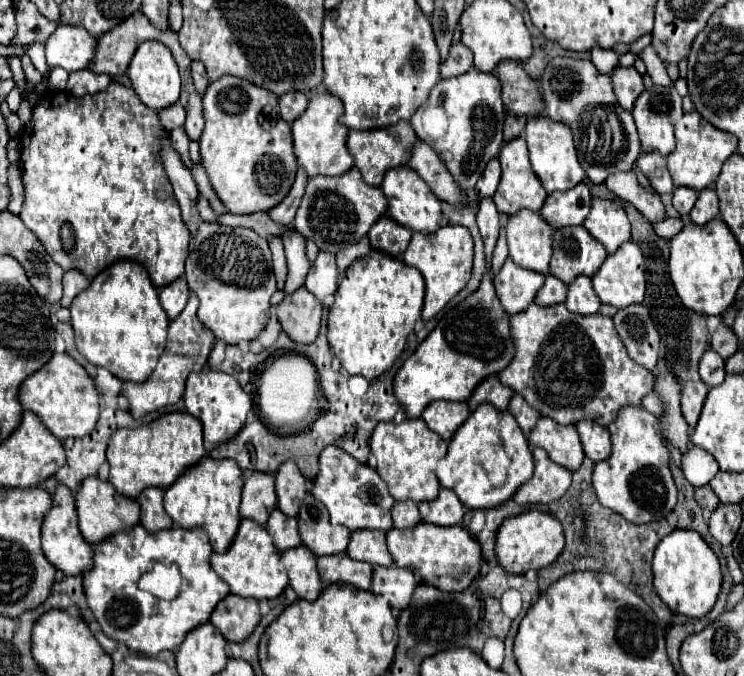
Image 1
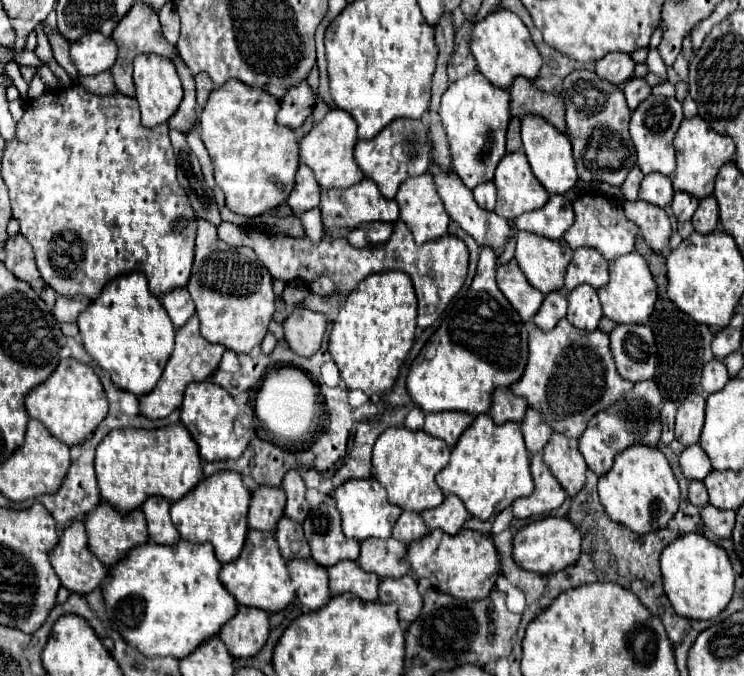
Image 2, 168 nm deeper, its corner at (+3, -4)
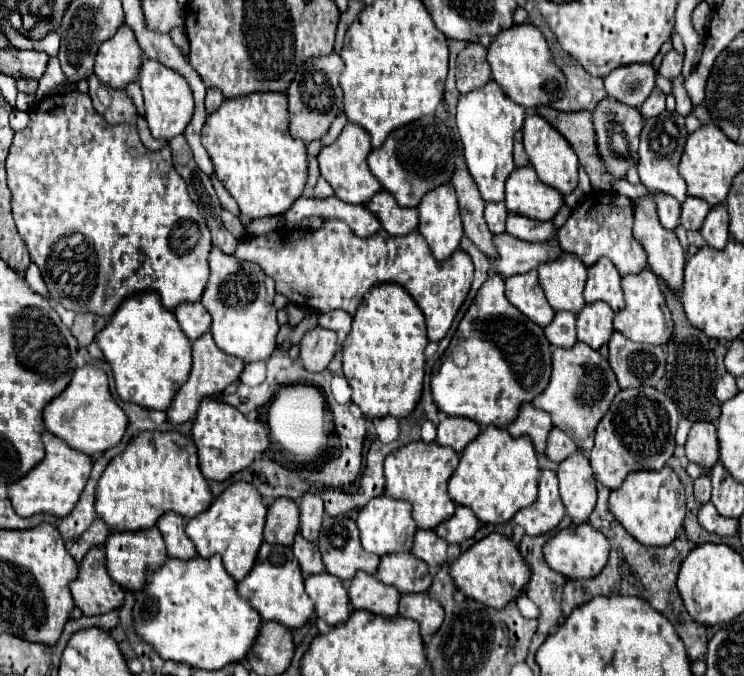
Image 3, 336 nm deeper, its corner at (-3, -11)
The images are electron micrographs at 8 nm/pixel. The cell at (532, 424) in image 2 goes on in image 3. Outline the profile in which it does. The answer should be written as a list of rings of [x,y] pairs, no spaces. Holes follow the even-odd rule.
[[[551,429],[551,433],[549,433],[549,437],[547,437],[547,447],[545,447],[545,457],[549,459],[549,461],[555,461],[555,463],[559,463],[559,461],[563,461],[567,455],[571,455],[571,453],[575,453],[575,443],[563,433],[563,431],[559,431],[559,429]]]

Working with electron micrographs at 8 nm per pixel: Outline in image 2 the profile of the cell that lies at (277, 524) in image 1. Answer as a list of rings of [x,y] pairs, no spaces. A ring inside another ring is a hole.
[[[281,518],[279,526],[275,530],[275,538],[279,542],[281,554],[285,560],[297,560],[297,558],[309,558],[309,544],[303,536],[303,528],[299,522],[289,520],[289,518]]]

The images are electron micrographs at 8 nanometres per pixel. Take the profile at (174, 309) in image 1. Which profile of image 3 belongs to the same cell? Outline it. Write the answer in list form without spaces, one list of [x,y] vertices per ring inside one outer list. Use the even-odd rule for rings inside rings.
[[[199,301],[181,303],[173,313],[179,321],[179,327],[191,341],[195,341],[199,335],[207,333],[211,327],[211,315],[207,315],[207,309]]]

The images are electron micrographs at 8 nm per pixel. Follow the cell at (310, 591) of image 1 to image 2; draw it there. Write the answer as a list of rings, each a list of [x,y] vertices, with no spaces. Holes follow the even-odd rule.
[[[291,560],[289,574],[297,590],[299,602],[303,602],[309,610],[323,608],[329,598],[329,574],[327,568],[319,566],[315,560]]]

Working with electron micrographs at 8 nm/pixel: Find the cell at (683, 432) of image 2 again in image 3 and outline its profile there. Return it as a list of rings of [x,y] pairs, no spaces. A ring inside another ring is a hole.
[[[697,421],[691,425],[685,453],[689,461],[703,467],[713,467],[719,461],[719,443],[713,421]]]

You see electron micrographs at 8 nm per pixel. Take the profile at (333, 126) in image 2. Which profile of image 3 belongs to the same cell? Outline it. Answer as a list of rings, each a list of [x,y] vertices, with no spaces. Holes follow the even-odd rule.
[[[347,123],[341,131],[341,135],[335,139],[335,143],[325,145],[321,149],[321,153],[317,155],[319,159],[319,169],[321,169],[321,177],[333,187],[335,195],[347,203],[355,203],[355,205],[363,205],[367,203],[367,199],[371,195],[375,195],[377,191],[381,191],[381,183],[371,175],[369,167],[367,167],[367,155],[371,151],[371,139],[367,135],[367,131],[363,131],[363,127],[355,125],[355,123]]]

